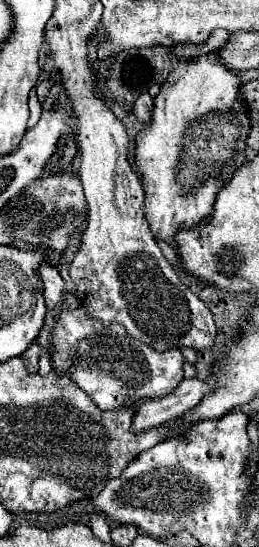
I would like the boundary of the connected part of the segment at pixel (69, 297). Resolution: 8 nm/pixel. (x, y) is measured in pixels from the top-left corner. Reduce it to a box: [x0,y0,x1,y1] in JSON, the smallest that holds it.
[49,291,183,411]

